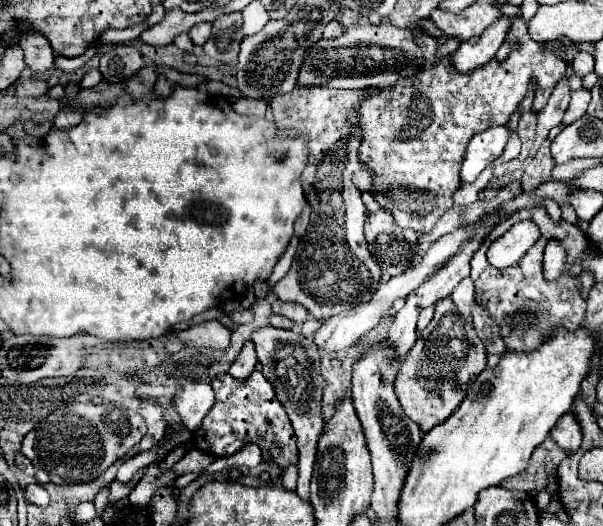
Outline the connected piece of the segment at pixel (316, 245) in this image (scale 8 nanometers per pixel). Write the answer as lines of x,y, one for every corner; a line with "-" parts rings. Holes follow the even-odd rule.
296,85
292,93
270,99
278,127
294,127
308,135
310,157
300,181
312,207
308,233
300,239
294,263
286,277
274,285
274,291
282,301
304,305
316,319
328,319
358,303
370,301
374,289
380,285
380,267
372,259
364,239
366,207
362,203
362,191
352,181
354,173
366,167
358,155
364,137
362,127
348,121
348,113
358,111
368,95
368,89
344,91
-
334,195
342,197
344,207
334,207

